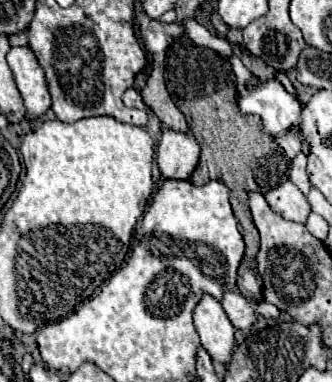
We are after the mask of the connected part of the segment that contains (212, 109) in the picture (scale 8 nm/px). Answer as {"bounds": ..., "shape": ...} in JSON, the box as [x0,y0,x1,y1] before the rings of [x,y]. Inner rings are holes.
{"bounds":[166,36,288,302],"shape":[[[182,36],[172,42],[166,52],[166,86],[174,104],[182,110],[187,123],[192,128],[198,142],[200,164],[190,176],[194,186],[204,186],[212,180],[224,182],[230,188],[230,204],[242,226],[242,236],[246,240],[244,260],[238,268],[238,290],[248,298],[258,302],[262,298],[262,280],[256,272],[256,250],[258,250],[258,230],[252,222],[248,210],[248,192],[268,192],[288,179],[287,160],[282,148],[274,142],[272,136],[263,132],[262,120],[258,115],[244,115],[236,104],[236,76],[228,60],[220,58],[214,50],[196,46],[190,38]],[[240,118],[240,120],[238,120]],[[234,126],[234,128],[232,128]],[[228,144],[228,156],[222,158],[220,148]]]}

